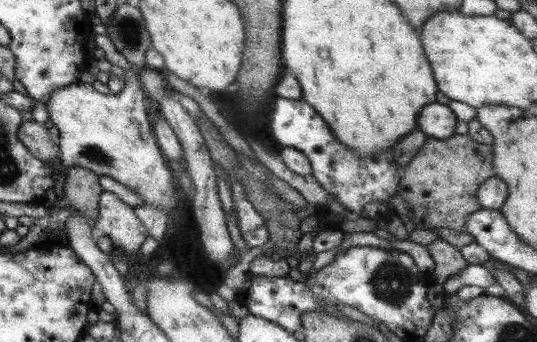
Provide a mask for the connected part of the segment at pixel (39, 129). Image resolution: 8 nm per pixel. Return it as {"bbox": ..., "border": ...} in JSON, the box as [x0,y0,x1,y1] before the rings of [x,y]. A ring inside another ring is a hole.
{"bbox":[16,120,60,162],"border":[[[34,120],[22,121],[16,136],[36,159],[46,162],[60,155],[58,144],[54,139],[50,139],[48,129]]]}

